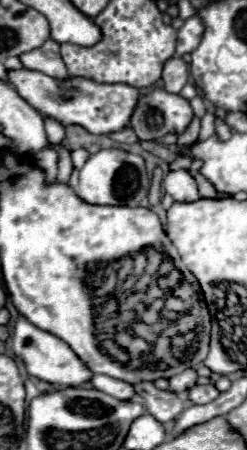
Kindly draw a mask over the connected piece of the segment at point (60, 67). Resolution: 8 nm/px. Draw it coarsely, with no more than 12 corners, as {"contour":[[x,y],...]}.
{"contour":[[48,40],[26,52],[20,62],[60,82],[70,74],[60,58],[60,46]]}

